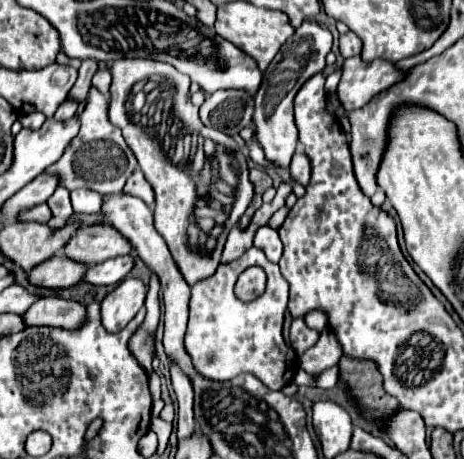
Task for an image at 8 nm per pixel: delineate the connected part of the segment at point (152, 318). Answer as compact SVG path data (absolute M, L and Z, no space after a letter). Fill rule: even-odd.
M151 274L151 280L149 280L149 292L145 298L145 308L147 308L145 322L137 330L137 334L131 338L129 348L133 350L133 354L141 362L141 366L149 372L151 360L153 360L153 336L155 336L157 322L159 322L159 278L155 274Z

